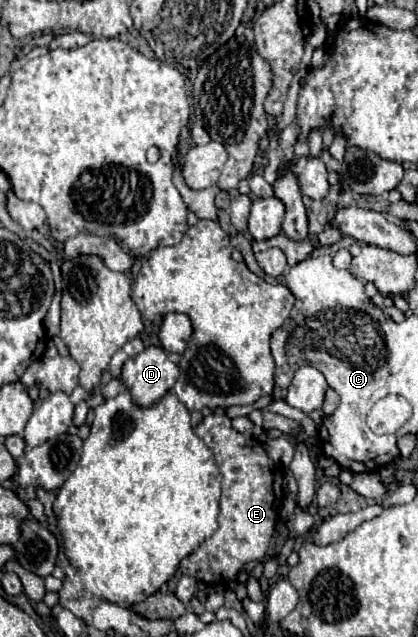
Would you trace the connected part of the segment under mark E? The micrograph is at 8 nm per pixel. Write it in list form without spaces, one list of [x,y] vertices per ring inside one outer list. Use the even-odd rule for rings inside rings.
[[[212,413],[202,419],[194,433],[206,443],[214,453],[216,465],[222,473],[222,497],[220,497],[220,515],[218,531],[206,539],[198,551],[188,555],[180,563],[182,575],[194,577],[204,583],[212,583],[212,577],[232,579],[242,565],[262,559],[266,555],[270,537],[280,520],[280,510],[285,493],[283,491],[283,474],[277,471],[273,463],[270,471],[270,459],[262,445],[256,439],[248,439],[242,433],[234,431],[230,419],[222,413]]]

